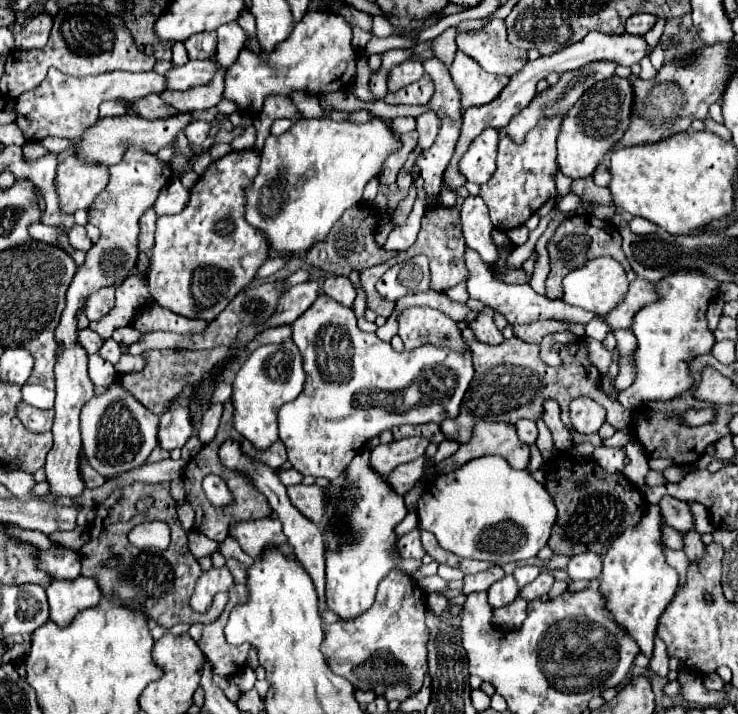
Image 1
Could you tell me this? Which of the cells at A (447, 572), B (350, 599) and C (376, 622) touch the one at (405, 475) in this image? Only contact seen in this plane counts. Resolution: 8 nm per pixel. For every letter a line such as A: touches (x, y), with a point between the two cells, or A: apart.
A: apart
B: touches (392, 487)
C: apart

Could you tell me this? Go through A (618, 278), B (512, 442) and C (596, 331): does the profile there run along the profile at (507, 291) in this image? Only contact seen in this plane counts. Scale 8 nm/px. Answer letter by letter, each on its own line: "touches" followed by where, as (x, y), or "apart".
A: touches (582, 308)
B: apart
C: touches (594, 319)

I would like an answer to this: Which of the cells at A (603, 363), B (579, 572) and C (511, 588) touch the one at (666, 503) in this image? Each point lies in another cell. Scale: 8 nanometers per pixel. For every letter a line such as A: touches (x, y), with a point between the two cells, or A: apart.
A: apart
B: apart
C: apart

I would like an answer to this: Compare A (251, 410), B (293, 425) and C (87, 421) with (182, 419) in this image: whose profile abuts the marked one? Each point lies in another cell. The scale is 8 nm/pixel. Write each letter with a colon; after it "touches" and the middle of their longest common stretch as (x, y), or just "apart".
A: apart
B: apart
C: touches (157, 430)

